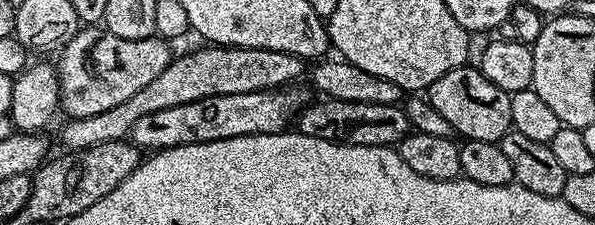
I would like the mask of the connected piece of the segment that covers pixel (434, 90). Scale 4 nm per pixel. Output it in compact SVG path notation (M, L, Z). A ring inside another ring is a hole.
M474 65L458 66L445 72L441 80L430 86L429 97L433 108L437 108L437 112L441 112L441 116L453 124L456 135L464 139L498 142L512 129L511 95L497 88L497 84L489 84L489 80L485 80Z

